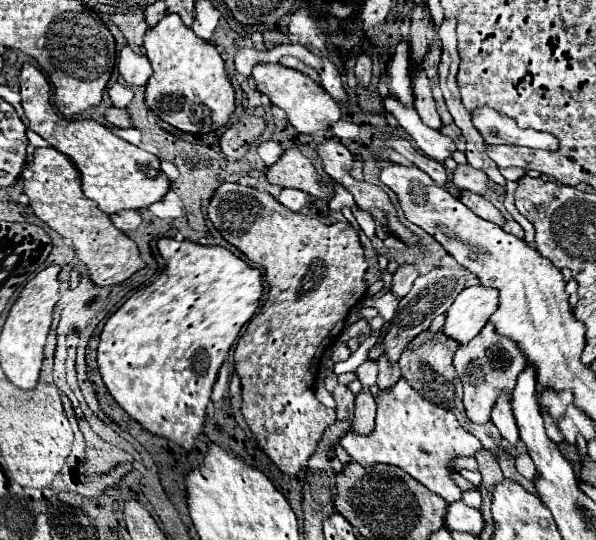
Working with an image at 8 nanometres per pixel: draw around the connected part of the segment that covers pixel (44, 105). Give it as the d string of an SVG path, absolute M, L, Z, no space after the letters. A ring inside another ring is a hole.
M25 63L19 73L19 87L23 111L29 119L29 129L41 135L51 147L59 149L73 161L73 165L81 173L83 195L93 199L103 213L111 215L121 209L143 209L165 197L165 193L169 191L169 179L161 171L159 159L155 155L119 139L97 121L65 119L57 115L49 101L49 81L37 67L29 63Z

